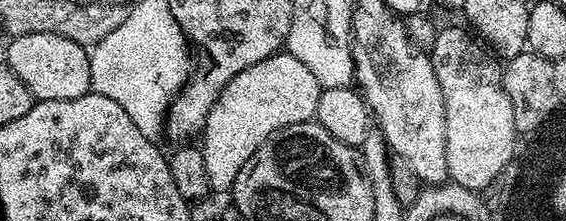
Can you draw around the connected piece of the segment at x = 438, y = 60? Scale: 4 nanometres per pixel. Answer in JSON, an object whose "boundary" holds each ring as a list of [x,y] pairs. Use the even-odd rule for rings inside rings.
{"boundary":[[[440,28],[429,46],[429,52],[441,95],[445,99],[448,178],[466,189],[485,191],[517,153],[513,103],[509,103],[509,95],[503,86],[500,62],[464,29]]]}

